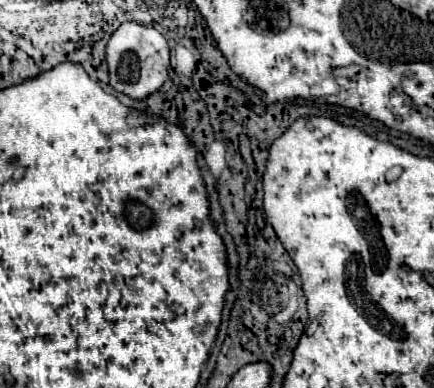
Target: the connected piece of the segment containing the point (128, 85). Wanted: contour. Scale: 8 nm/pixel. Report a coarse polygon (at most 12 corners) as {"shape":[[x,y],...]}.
{"shape":[[123,23],[107,43],[111,87],[143,101],[167,81],[169,45]]}

